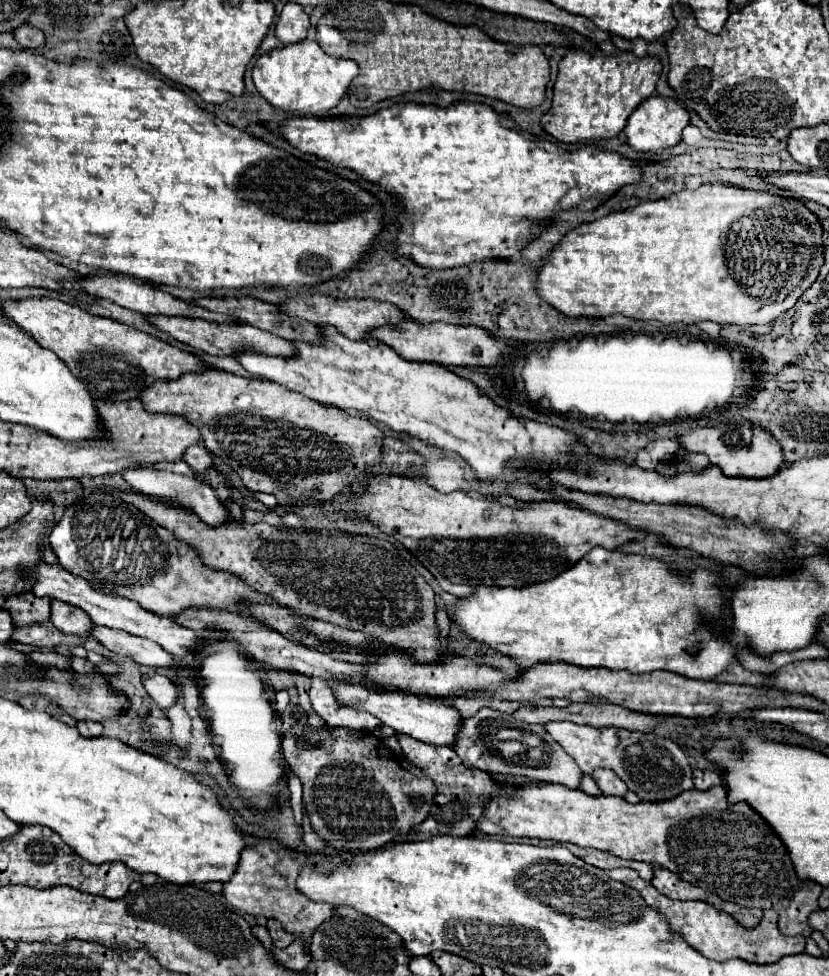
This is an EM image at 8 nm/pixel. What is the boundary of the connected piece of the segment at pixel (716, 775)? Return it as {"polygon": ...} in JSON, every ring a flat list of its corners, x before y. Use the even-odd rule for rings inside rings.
{"polygon":[[693,770,693,783,699,790,708,790,712,786,725,785,724,778,718,771]]}

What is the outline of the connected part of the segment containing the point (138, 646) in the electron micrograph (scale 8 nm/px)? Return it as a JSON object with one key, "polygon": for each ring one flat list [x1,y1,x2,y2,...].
{"polygon":[[94,626,90,630,90,634,104,648,108,648,120,656,132,658,134,662,138,662,142,666,150,666,156,670,158,668,176,668,174,656,170,656,166,650,162,650,160,646,156,646,150,640,136,638,136,636,130,636,128,632,106,628,106,626]]}

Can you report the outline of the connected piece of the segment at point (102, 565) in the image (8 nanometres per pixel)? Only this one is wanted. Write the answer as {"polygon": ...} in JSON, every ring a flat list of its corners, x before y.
{"polygon":[[82,488,82,496,74,504,66,506,64,512,58,516,58,522,52,528,48,542,52,544,54,554,60,558,58,560,60,566,68,570,70,574,76,574,92,582,96,590,104,590,106,594,124,596,128,600,134,600,142,608,154,614,160,614,160,616,174,616,188,606,228,608,232,604,244,604,244,600,250,600,254,604,264,600,262,594,256,594,240,578,206,566,200,554,190,544,180,540,174,532,168,532,166,528,158,526,152,518,148,518,136,506,128,502,120,502,112,494,84,492]]}

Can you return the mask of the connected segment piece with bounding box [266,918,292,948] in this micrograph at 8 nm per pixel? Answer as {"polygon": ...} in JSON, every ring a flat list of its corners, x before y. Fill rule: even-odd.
{"polygon":[[270,918,270,920,266,922,266,928,268,928,268,932,270,932,272,942,274,942,276,948,286,948,288,944,292,944,292,934,288,934,288,932,280,926,278,920,272,920,272,918]]}

